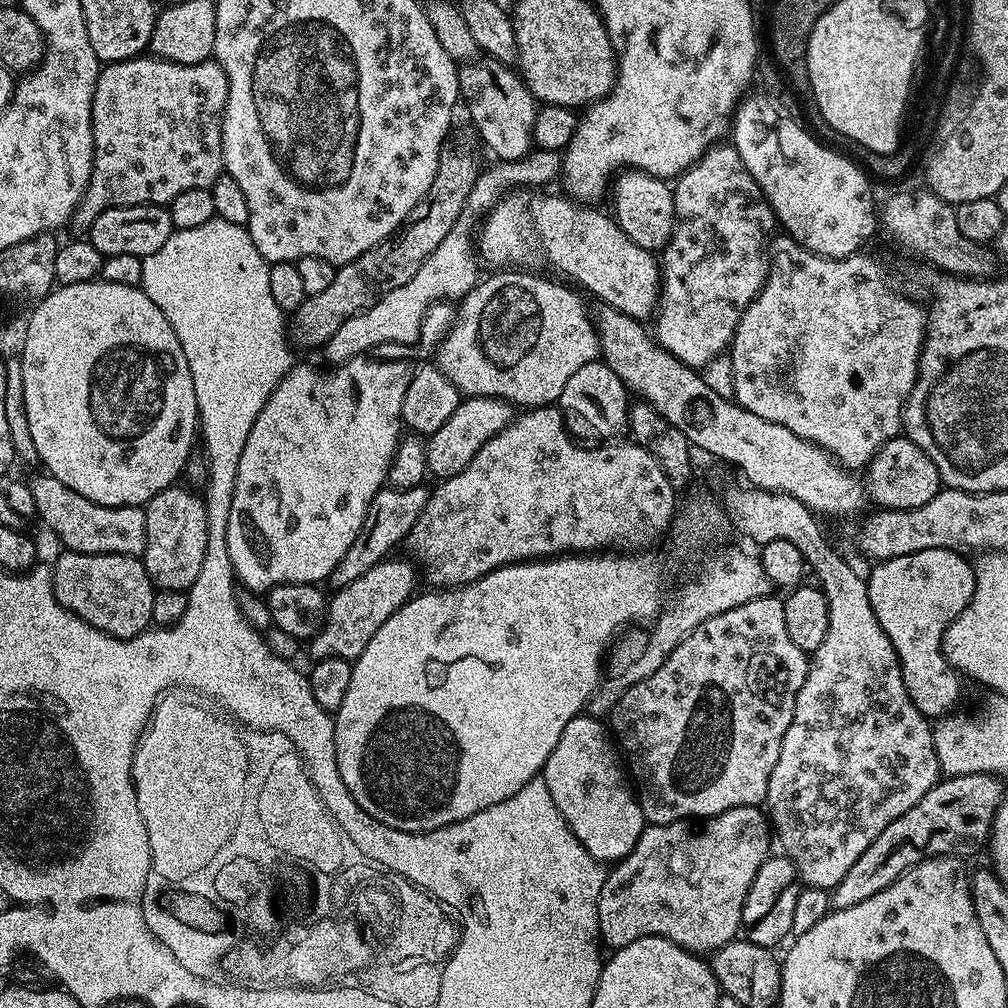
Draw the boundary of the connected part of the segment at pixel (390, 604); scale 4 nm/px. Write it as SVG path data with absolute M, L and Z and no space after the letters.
M396 559L383 560L378 566L366 570L362 578L354 578L354 582L331 593L328 602L328 618L324 628L310 641L310 647L317 652L315 654L317 657L337 656L343 660L356 661L362 654L362 650L366 650L370 638L378 634L378 626L382 626L382 622L390 618L390 614L394 614L412 599L417 591L417 565L411 559L410 561Z

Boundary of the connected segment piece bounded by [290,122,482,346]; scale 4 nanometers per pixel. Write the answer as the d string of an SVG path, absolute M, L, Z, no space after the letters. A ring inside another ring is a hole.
M471 123L453 127L440 147L438 170L434 174L434 182L430 182L426 202L422 202L415 210L415 219L405 223L391 237L390 242L372 248L349 264L339 265L335 269L336 277L321 292L309 295L298 306L291 317L290 328L304 344L323 346L330 338L334 338L338 326L342 326L354 314L370 310L390 290L403 286L418 274L418 266L438 250L438 242L454 230L454 222L462 214L466 206L466 198L470 198L470 190L474 190L474 182L482 171L480 152L482 141ZM417 219L417 220L416 220ZM416 220L416 221L415 221ZM413 223L413 224L412 224Z

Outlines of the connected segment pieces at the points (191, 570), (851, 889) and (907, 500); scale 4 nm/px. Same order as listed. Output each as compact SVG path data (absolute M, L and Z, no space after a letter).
M173 486L162 490L148 501L144 508L146 518L146 546L144 547L143 562L148 577L152 579L157 589L165 588L168 592L180 592L192 587L198 578L198 570L202 570L202 562L208 553L208 509L205 501L199 495L187 492L181 486Z
M990 772L982 774L962 774L941 779L926 795L918 806L910 806L902 818L894 818L870 846L866 846L862 858L846 870L846 878L838 882L830 892L830 904L835 910L846 910L866 902L878 890L886 890L902 874L924 860L935 856L958 856L968 858L971 852L987 845L992 831L992 820L1000 803L1006 798L1005 781Z
M907 435L895 436L887 440L878 450L878 454L867 465L866 492L877 500L881 509L917 508L930 502L942 490L940 472L931 458L917 446Z

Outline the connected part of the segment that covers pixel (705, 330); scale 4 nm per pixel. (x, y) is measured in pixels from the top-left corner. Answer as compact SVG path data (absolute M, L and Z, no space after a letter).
M731 142L713 144L696 163L680 173L672 197L676 225L662 249L664 257L661 255L658 260L661 281L660 299L654 312L654 339L686 366L703 370L717 356L729 351L742 314L768 281L770 244L767 239L764 241L764 232L775 229L778 221L758 182L754 182L750 170L746 170L742 154L738 154Z

